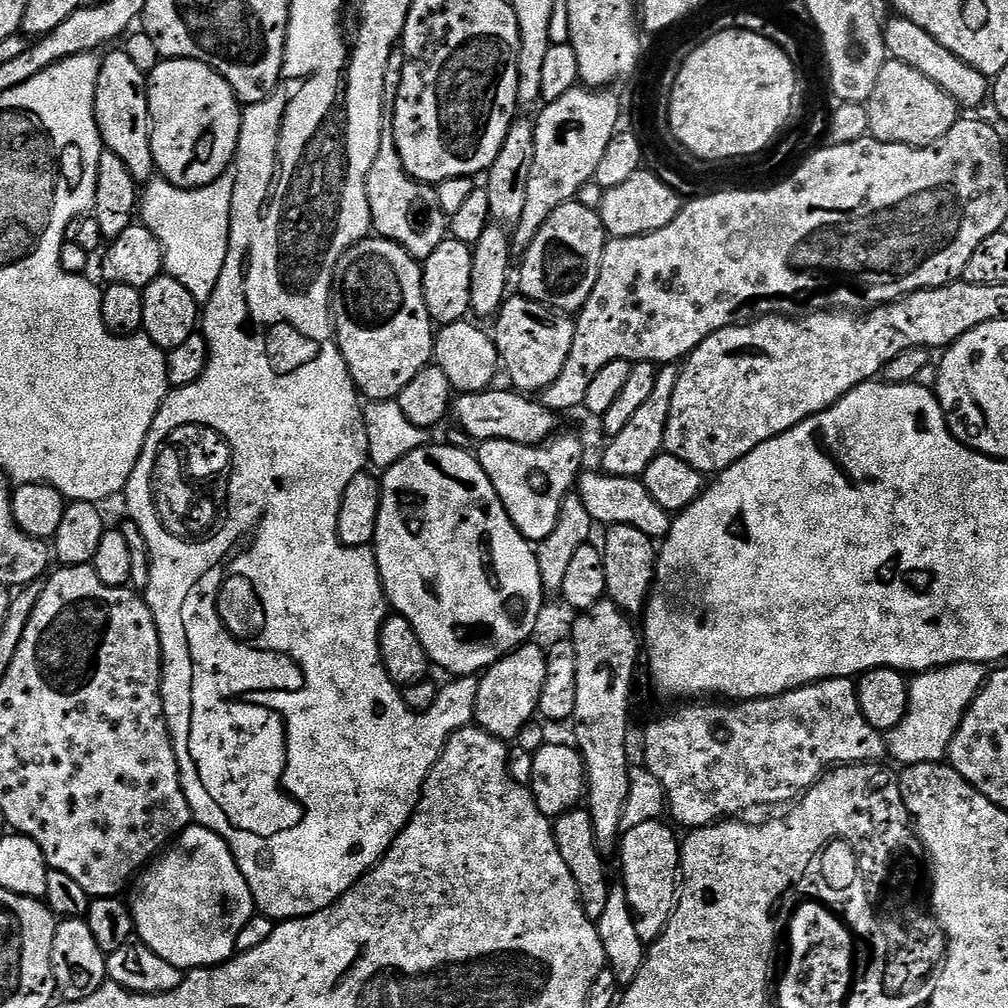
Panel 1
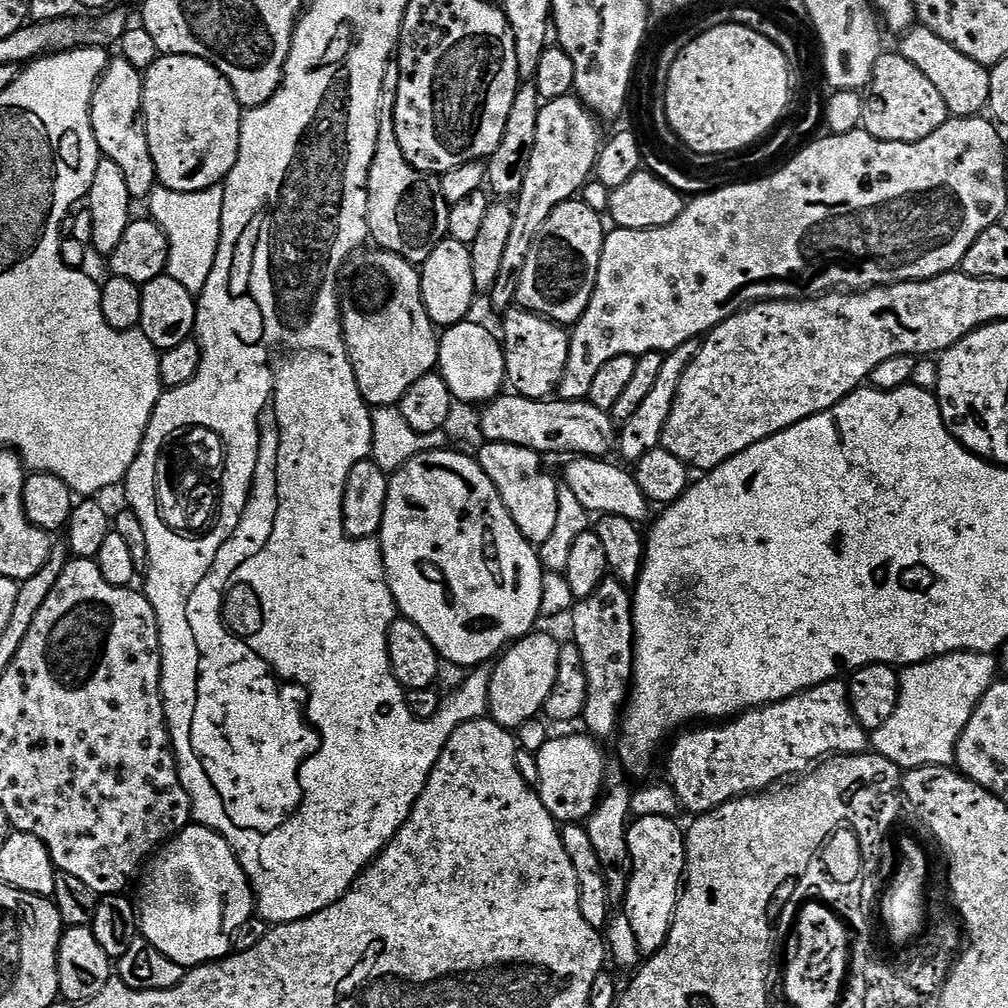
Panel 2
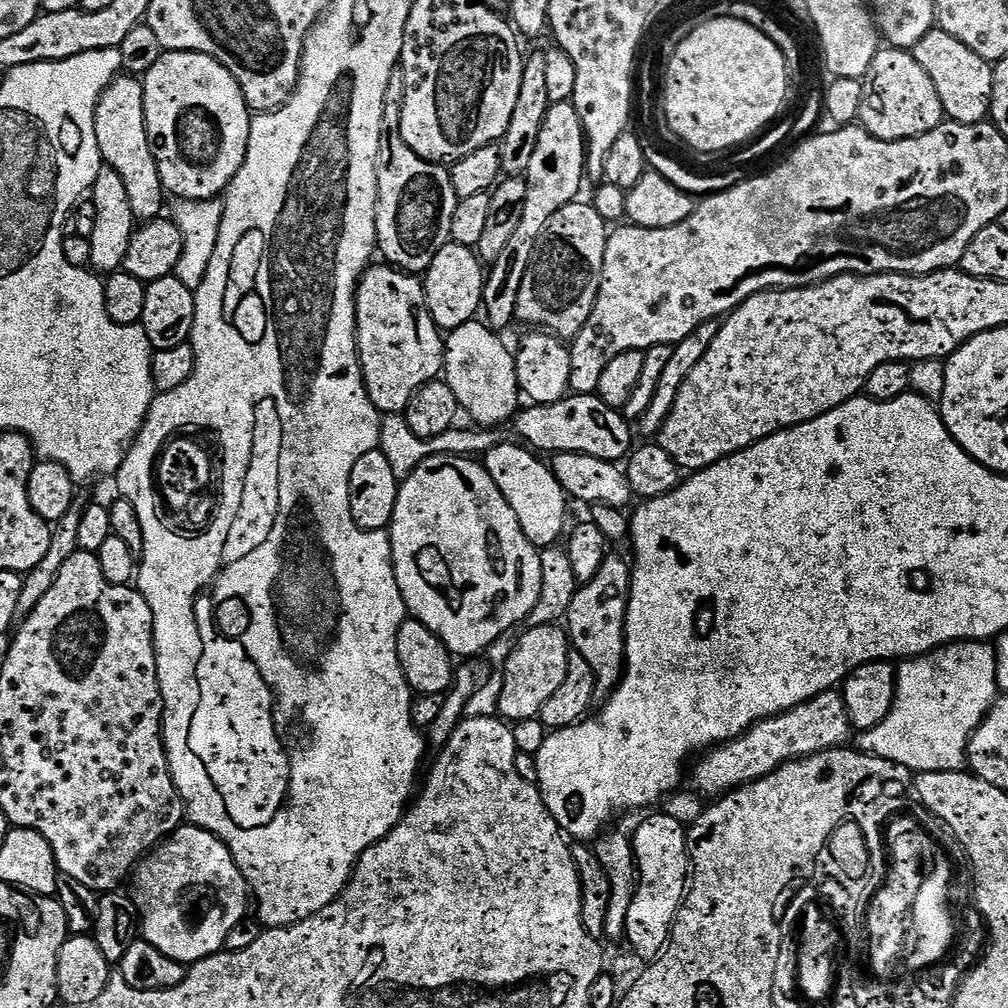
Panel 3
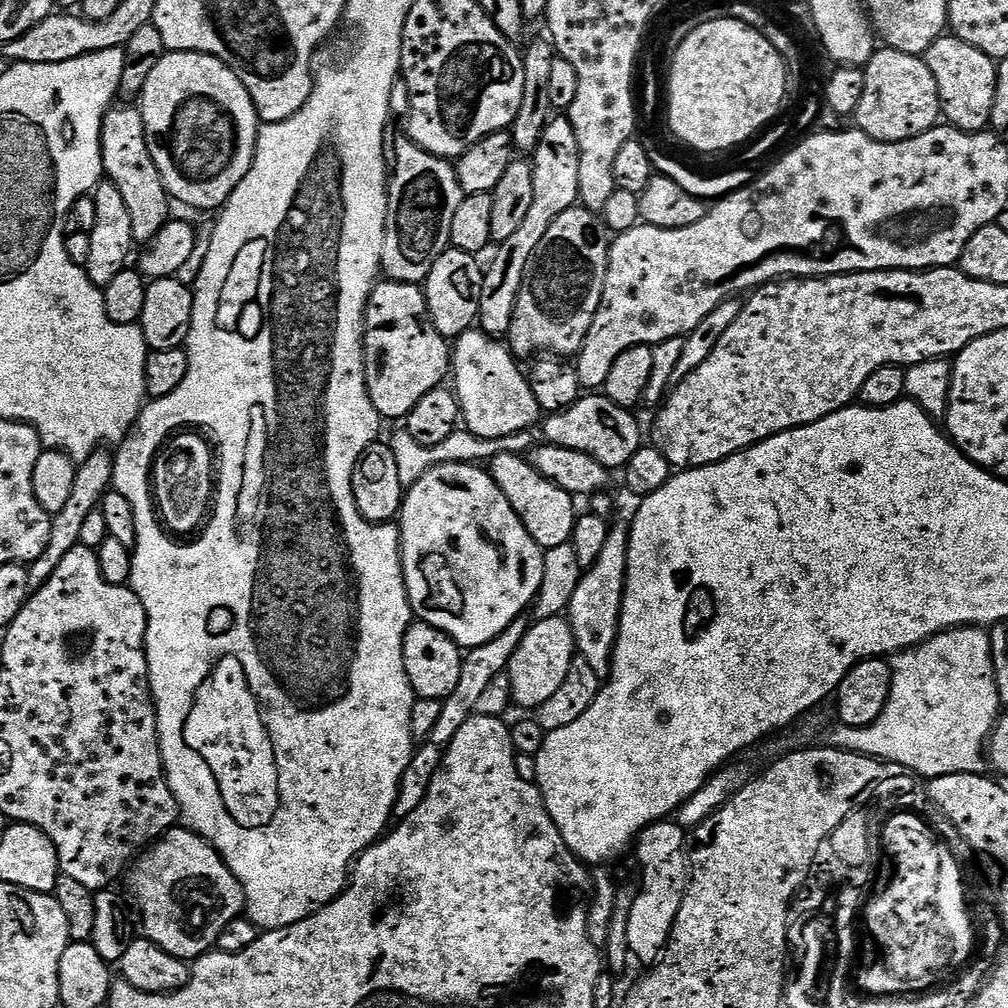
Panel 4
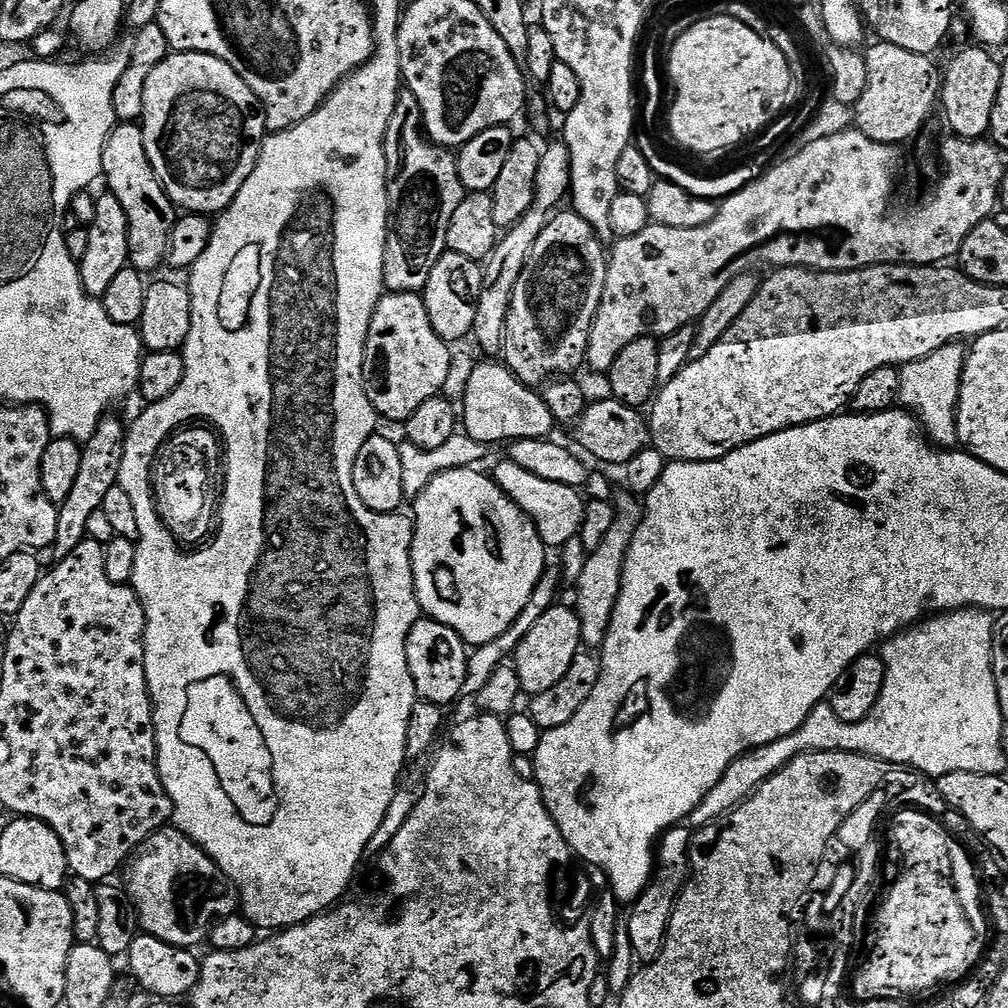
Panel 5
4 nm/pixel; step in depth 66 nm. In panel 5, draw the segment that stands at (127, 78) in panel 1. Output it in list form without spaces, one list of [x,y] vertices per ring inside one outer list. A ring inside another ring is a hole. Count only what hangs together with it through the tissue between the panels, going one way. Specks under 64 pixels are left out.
[[[117,123],[104,147],[103,179],[108,179],[107,191],[126,210],[130,230],[128,258],[131,267],[148,274],[151,268],[165,263],[169,255],[172,231],[178,219],[178,209],[168,197],[168,191],[160,185],[160,179],[150,166],[150,158],[144,145],[144,129],[139,123]]]

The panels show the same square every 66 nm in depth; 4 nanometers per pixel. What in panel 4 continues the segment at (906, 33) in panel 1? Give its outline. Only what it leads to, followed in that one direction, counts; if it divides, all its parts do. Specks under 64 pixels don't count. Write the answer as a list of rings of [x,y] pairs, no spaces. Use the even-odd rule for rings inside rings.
[[[951,34],[939,36],[934,46],[930,46],[930,50],[922,58],[926,66],[930,66],[934,82],[938,82],[943,119],[951,127],[963,132],[985,131],[992,123],[997,61],[982,54],[978,46],[970,46],[970,42],[962,42],[962,38]]]

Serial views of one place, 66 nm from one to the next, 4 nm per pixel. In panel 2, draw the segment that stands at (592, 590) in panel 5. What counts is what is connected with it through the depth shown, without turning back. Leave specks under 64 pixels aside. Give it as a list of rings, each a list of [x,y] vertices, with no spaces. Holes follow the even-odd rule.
[[[606,578],[594,594],[584,600],[576,600],[570,612],[571,639],[578,646],[578,654],[582,654],[582,666],[586,666],[588,683],[582,724],[596,738],[617,735],[622,724],[622,709],[630,695],[632,659],[636,657],[632,598],[629,585],[615,578]]]

